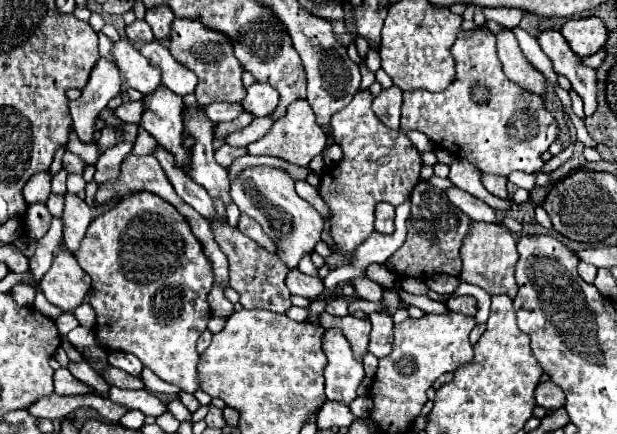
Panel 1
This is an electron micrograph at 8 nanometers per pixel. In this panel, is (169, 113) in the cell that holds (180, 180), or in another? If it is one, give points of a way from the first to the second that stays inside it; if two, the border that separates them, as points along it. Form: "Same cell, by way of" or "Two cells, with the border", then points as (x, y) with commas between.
Two cells, with the border (157, 143), (170, 152), (173, 156), (174, 164), (180, 167), (181, 171), (188, 173)

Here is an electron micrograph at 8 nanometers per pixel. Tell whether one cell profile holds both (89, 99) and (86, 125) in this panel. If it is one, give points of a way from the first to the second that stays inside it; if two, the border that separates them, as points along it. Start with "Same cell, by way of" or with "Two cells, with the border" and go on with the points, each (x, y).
Same cell, by way of (82, 110)

